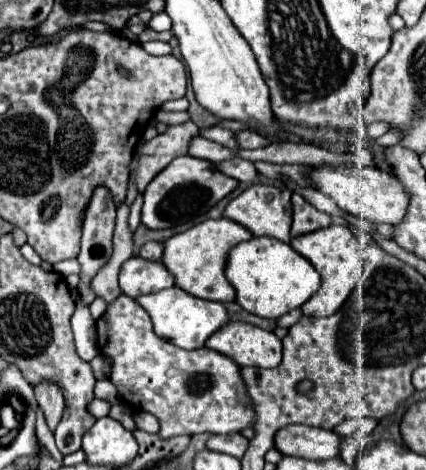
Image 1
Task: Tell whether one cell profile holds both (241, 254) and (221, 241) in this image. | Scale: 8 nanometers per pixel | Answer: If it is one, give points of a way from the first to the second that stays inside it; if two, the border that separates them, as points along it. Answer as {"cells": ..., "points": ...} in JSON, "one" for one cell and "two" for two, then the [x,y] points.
{"cells":"two","points":[[235,301],[235,288],[231,286],[231,283],[225,276],[227,254],[229,254],[231,248],[234,248],[241,242],[250,240],[252,236]]}

